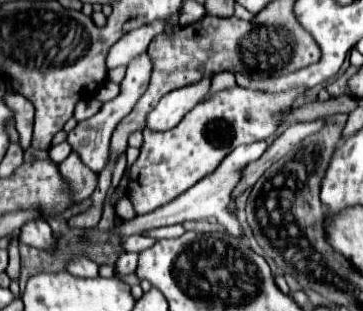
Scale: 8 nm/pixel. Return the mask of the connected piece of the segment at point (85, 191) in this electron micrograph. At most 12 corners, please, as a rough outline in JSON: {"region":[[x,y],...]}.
{"region":[[71,152],[59,166],[81,202],[97,188],[97,174]]}

